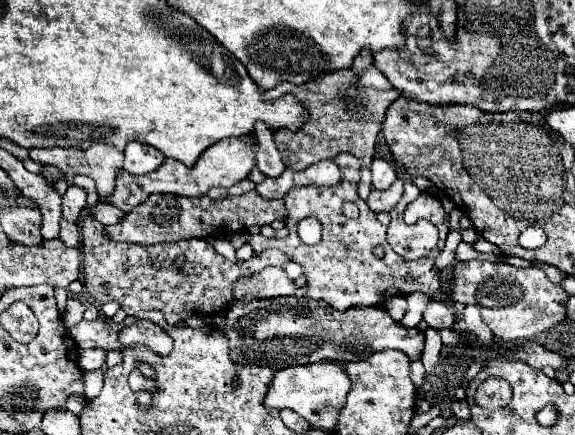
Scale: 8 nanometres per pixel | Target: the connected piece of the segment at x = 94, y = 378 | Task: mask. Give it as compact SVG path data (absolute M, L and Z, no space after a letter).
M96 370L96 372L88 374L88 376L84 378L84 388L86 388L86 396L88 396L88 400L94 398L94 396L102 390L102 372Z

